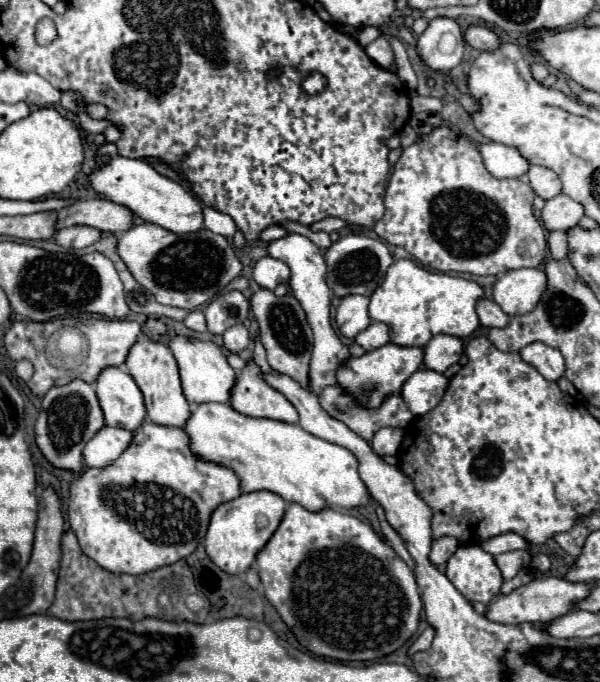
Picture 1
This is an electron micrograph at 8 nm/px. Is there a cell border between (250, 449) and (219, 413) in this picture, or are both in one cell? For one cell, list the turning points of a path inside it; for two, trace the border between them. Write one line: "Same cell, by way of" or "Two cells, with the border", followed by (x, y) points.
Same cell, by way of (234, 430)

